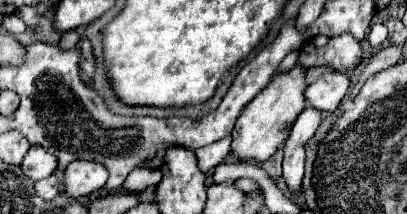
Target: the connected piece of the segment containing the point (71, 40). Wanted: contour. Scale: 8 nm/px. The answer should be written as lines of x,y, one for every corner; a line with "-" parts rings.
73,30
73,32
65,32
61,36
59,48
61,50
69,50
69,48
77,48
77,44
79,44
79,34
77,34
77,30

